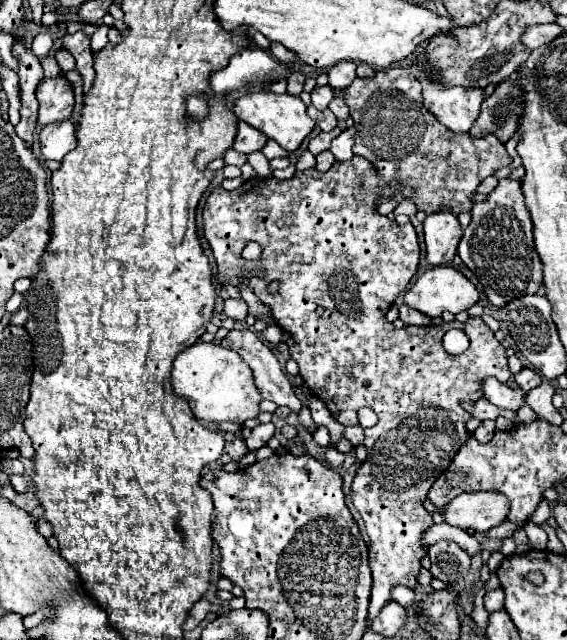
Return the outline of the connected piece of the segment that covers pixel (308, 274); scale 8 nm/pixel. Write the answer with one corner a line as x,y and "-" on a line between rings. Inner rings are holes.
352,157
348,161
336,161
326,173
316,169
296,171
288,181
276,177
252,177
236,191
216,187
204,205
204,237
216,257
218,283
230,283
230,277
234,275
240,283
246,281
258,299
270,307
276,325
294,341
290,357
298,363
300,377
306,387
326,403
330,415
340,425
358,425
356,413
360,407
370,407
380,417
374,427
364,429
368,461
360,465
356,479
352,481
352,503
370,537
368,563
374,585
368,623
372,623
380,609
390,601
394,585
416,587
416,573
422,567
420,559
428,553
428,549
420,545
420,539
432,525
432,515
422,507
422,503
432,483
446,471
458,449
470,437
466,423
472,415
466,407
484,395
482,381
486,377
496,377
502,383
510,379
506,349
480,317
470,317
466,323
450,321
442,325
404,329
394,329
394,325
386,321
392,299
404,291
418,271
420,247
410,223
398,225
374,209
376,193
376,171
366,159
-
250,241
262,245
262,255
256,261
244,261
240,257
-
258,267
266,271
266,277
246,279
246,273
-
270,281
278,281
280,289
276,293
268,291
-
316,307
322,307
324,313
318,315
-
450,329
460,329
470,339
470,347
460,355
450,355
442,347
442,335

